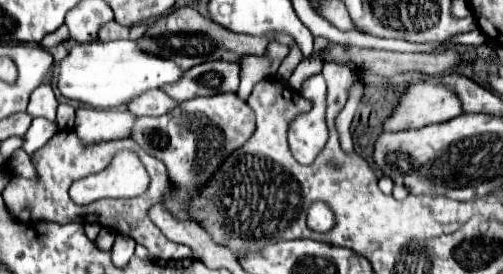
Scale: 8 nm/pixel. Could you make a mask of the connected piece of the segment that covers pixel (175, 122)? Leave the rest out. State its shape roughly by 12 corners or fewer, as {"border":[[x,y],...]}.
{"border":[[236,93],[138,117],[130,139],[178,185],[166,209],[190,221],[188,195],[250,139]]}

